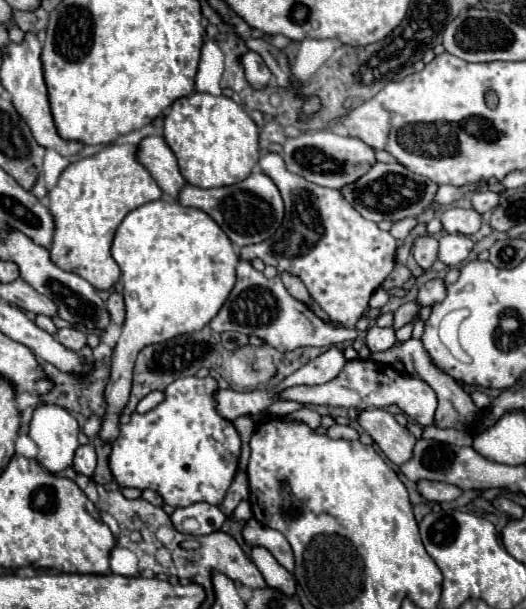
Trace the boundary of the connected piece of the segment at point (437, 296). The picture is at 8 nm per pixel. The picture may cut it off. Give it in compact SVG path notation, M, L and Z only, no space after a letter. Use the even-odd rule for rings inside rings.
M431 279L427 281L421 289L419 289L419 295L417 295L417 303L421 307L427 307L427 305L435 305L439 301L443 301L447 295L447 287L445 287L445 281L443 279Z

